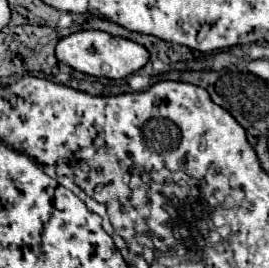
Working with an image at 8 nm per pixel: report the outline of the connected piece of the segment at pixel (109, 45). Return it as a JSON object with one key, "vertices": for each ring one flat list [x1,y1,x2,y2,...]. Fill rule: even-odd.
{"vertices":[[79,31,63,37,57,43,57,59,73,67,75,71,81,71,93,77,125,79,127,75,139,71,149,61,149,51,139,43,133,43,123,37,113,37,105,31]]}

